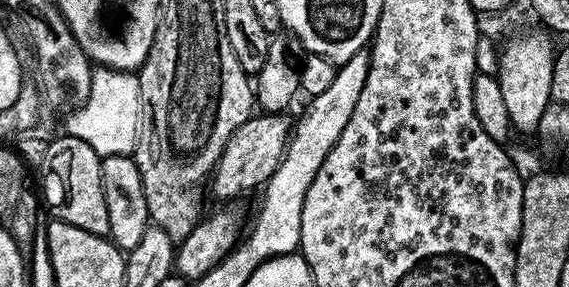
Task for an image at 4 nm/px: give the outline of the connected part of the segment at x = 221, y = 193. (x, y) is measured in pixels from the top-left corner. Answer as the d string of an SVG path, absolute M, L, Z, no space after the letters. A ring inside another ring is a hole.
M259 113L247 119L235 130L233 137L227 142L227 147L223 155L219 158L219 163L209 179L209 191L219 199L235 199L238 195L243 195L246 191L262 188L273 177L273 173L281 165L284 155L287 154L287 145L291 142L293 130L292 120L287 120L288 116L283 113Z

